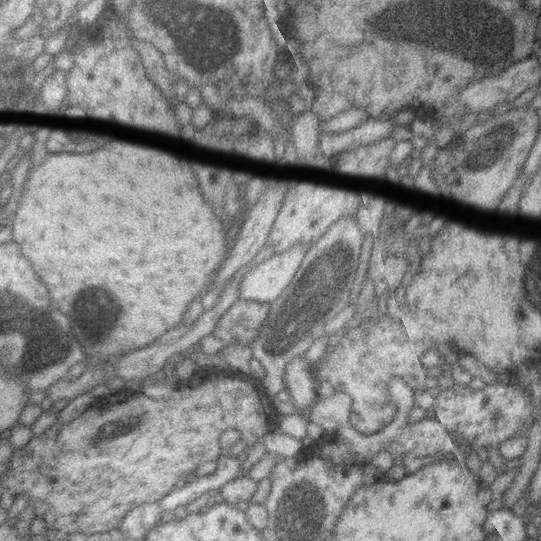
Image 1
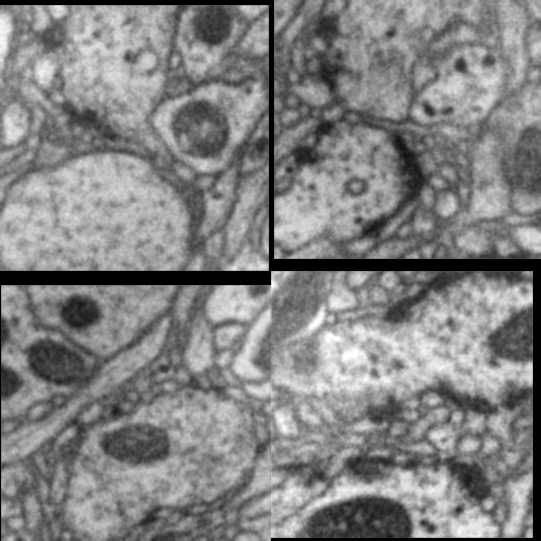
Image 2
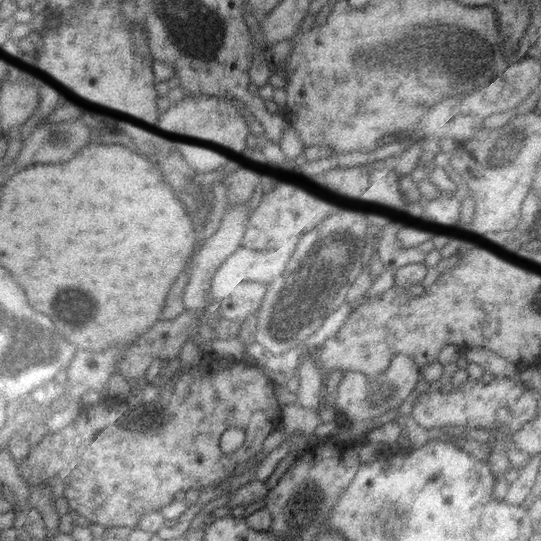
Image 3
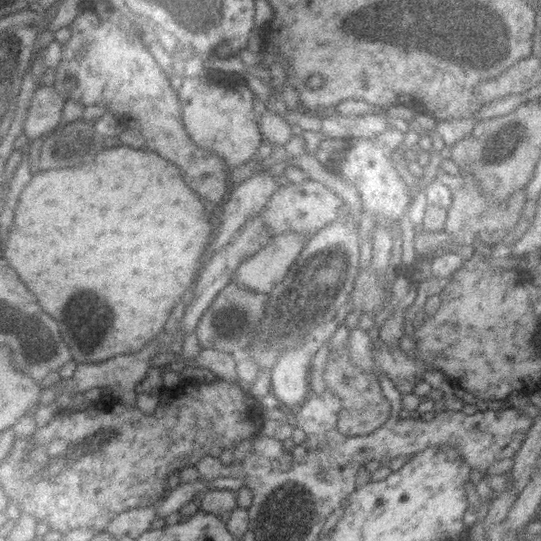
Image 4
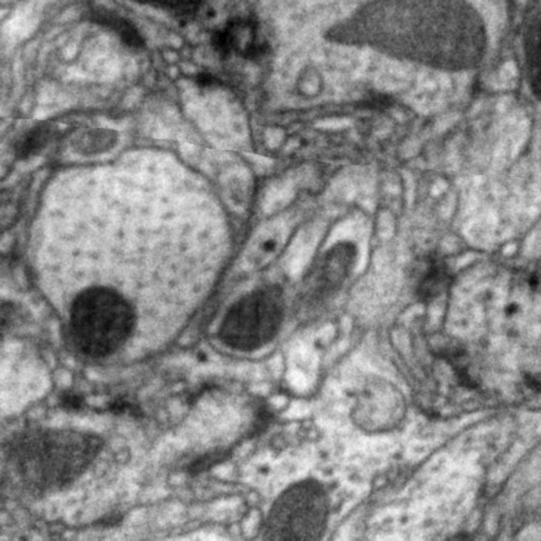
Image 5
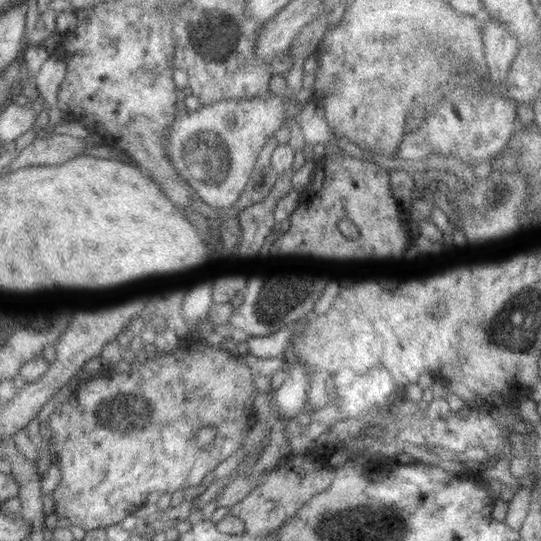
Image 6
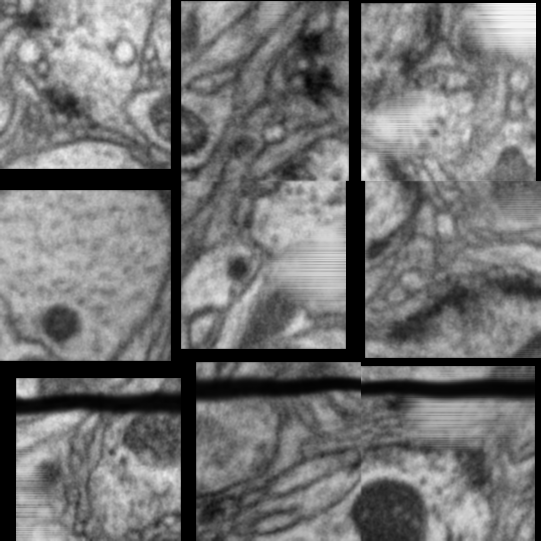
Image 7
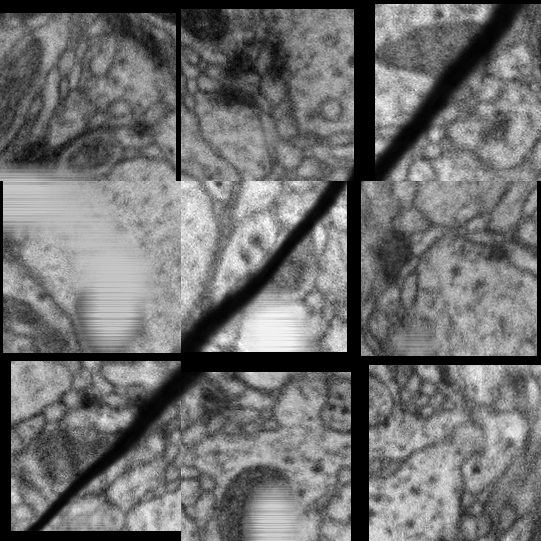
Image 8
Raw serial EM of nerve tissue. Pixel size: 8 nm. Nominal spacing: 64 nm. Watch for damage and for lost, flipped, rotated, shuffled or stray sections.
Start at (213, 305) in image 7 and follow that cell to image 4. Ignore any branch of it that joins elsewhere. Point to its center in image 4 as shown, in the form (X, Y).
(264, 271)

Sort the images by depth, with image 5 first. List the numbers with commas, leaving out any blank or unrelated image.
5, 8, 4, 1, 3, 6, 2, 7

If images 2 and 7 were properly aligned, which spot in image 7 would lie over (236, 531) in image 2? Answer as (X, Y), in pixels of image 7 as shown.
(254, 517)

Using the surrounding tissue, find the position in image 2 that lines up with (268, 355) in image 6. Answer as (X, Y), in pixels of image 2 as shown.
(265, 400)

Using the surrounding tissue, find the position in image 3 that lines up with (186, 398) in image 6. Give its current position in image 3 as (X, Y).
(210, 405)

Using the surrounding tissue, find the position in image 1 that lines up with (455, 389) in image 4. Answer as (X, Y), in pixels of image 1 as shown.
(462, 356)

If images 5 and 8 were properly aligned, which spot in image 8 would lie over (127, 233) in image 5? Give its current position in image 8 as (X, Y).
(129, 227)

